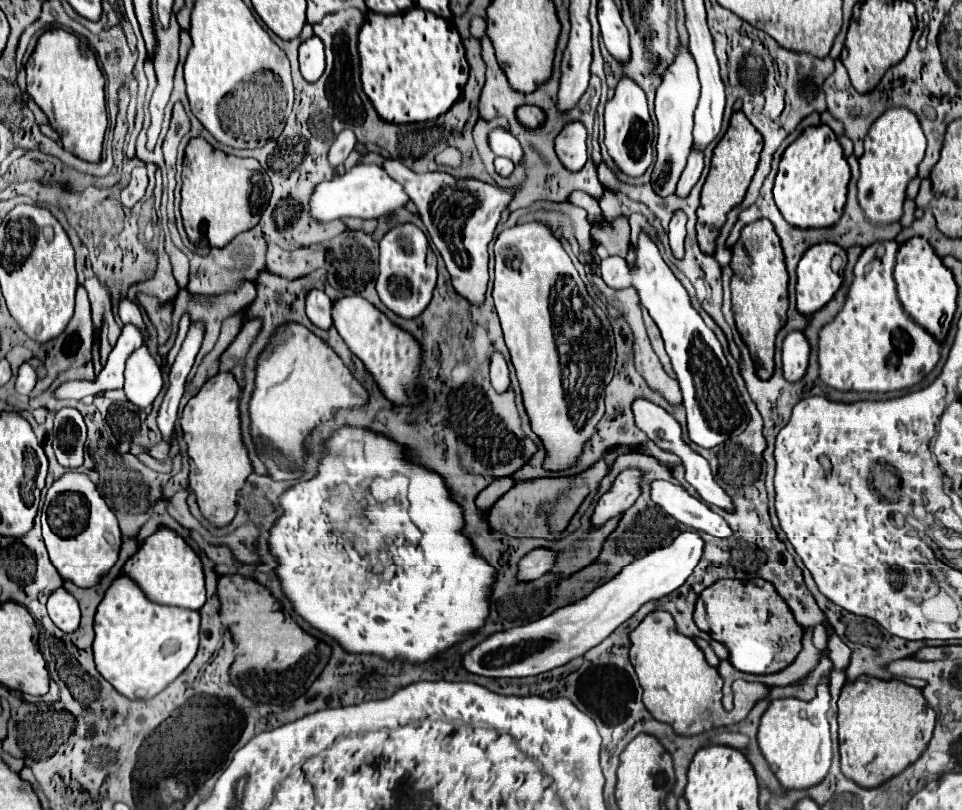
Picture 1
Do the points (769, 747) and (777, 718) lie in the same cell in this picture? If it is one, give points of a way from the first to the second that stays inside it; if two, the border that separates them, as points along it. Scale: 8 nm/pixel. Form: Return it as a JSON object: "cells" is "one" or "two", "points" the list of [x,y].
{"cells":"one","points":[[781,735]]}

